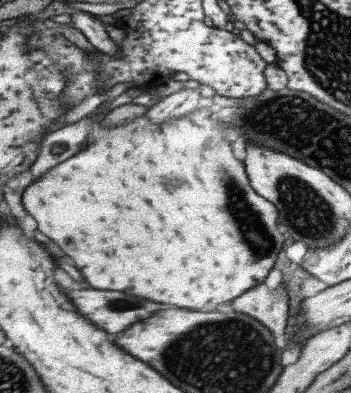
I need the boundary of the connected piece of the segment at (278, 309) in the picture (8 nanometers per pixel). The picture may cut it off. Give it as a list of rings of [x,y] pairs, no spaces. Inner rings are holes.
[[[261,282],[230,303],[227,310],[236,310],[251,316],[263,324],[274,337],[278,337],[286,330],[287,300],[286,292],[281,284],[275,290],[269,290]]]

